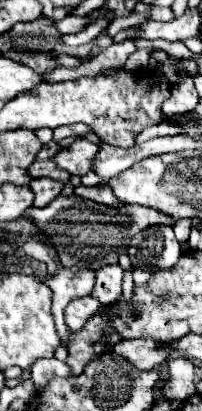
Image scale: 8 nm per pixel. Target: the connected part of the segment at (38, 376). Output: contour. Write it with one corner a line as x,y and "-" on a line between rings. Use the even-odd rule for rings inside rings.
56,358
50,360
36,360
30,368
30,378
34,382
34,392
40,394
40,390
44,390
44,386
52,380
52,378
68,378
72,376
72,370
66,362
60,362

